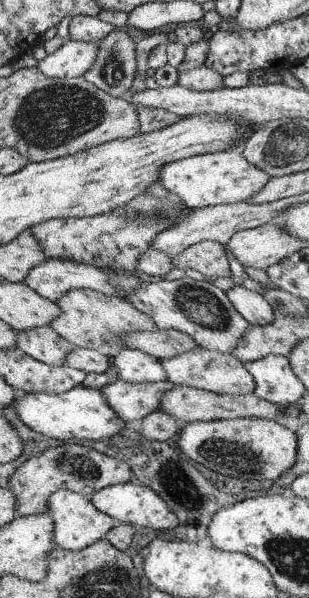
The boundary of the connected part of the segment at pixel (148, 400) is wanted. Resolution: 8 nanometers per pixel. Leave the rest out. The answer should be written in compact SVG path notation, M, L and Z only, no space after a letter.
M118 379L102 391L110 407L127 425L139 424L147 415L158 411L163 395L176 386L168 379L154 383L130 383Z

